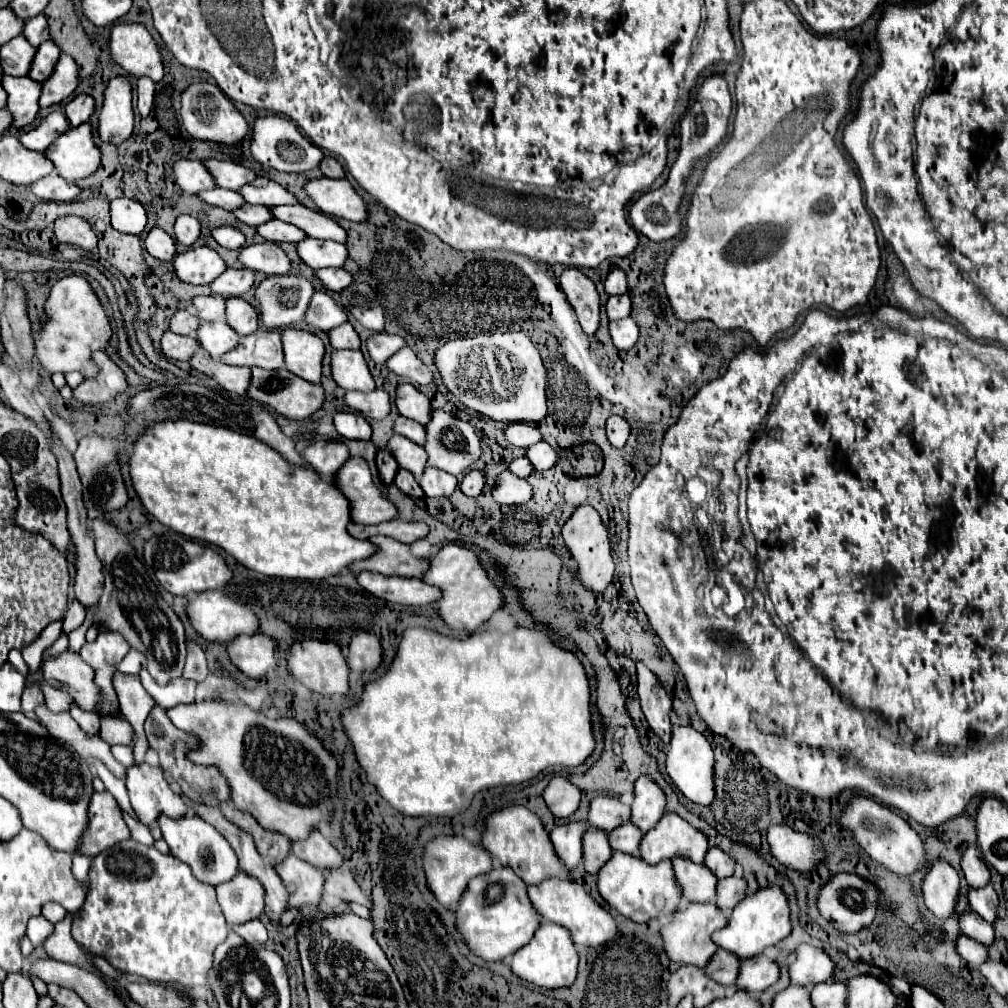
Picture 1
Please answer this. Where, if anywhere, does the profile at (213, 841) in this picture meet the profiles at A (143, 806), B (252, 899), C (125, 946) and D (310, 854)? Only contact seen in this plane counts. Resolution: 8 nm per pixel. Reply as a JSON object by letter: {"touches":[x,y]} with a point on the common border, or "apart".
{"A":{"touches":[170,818]},"B":{"touches":[227,882]},"C":{"touches":[191,871]},"D":"apart"}

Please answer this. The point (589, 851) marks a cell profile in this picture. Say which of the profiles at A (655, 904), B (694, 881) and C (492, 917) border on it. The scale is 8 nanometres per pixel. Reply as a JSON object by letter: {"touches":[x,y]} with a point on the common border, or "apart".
{"A":{"touches":[603,864]},"B":"apart","C":"apart"}

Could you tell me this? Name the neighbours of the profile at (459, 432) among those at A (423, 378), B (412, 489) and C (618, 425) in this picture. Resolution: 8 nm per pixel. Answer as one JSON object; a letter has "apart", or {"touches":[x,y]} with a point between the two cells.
{"A":"apart","B":"apart","C":"apart"}

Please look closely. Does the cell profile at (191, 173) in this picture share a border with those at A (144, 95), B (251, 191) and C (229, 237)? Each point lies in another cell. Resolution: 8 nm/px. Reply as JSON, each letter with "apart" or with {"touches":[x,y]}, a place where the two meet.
{"A":"apart","B":"apart","C":"apart"}

